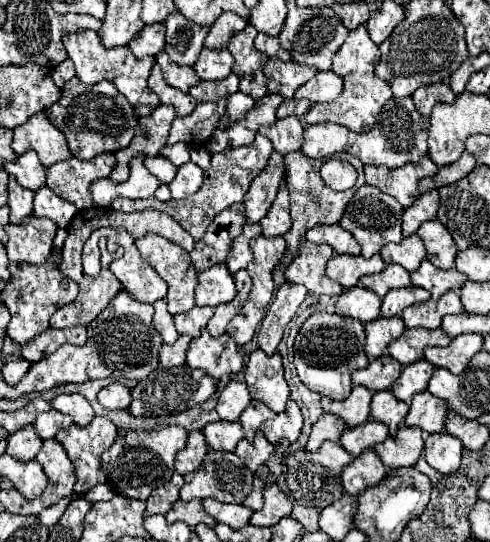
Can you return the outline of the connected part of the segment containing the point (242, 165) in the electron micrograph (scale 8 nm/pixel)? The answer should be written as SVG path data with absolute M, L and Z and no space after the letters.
M258 133L254 143L250 143L250 145L228 149L228 151L222 151L222 153L214 153L212 155L212 163L210 163L210 167L204 173L204 185L200 187L200 191L196 195L190 195L190 197L180 199L180 201L176 201L176 199L158 201L154 197L150 197L150 199L136 199L136 201L130 201L130 209L132 211L144 211L144 209L164 211L172 219L176 219L198 241L204 235L206 227L212 223L212 219L220 211L224 211L226 207L230 207L234 203L240 203L244 199L252 179L266 167L268 159L270 159L270 153L272 153L270 139Z

